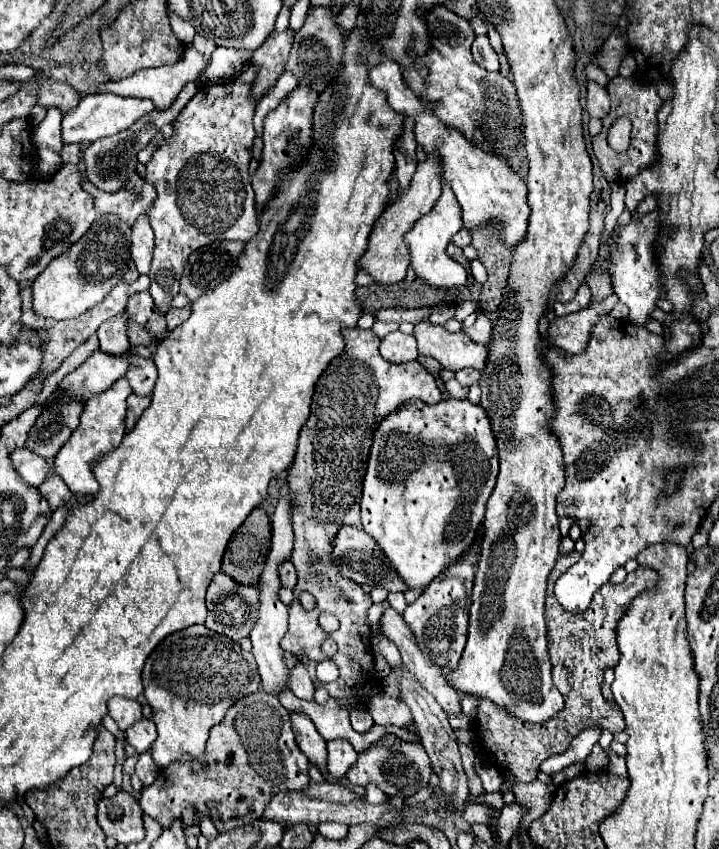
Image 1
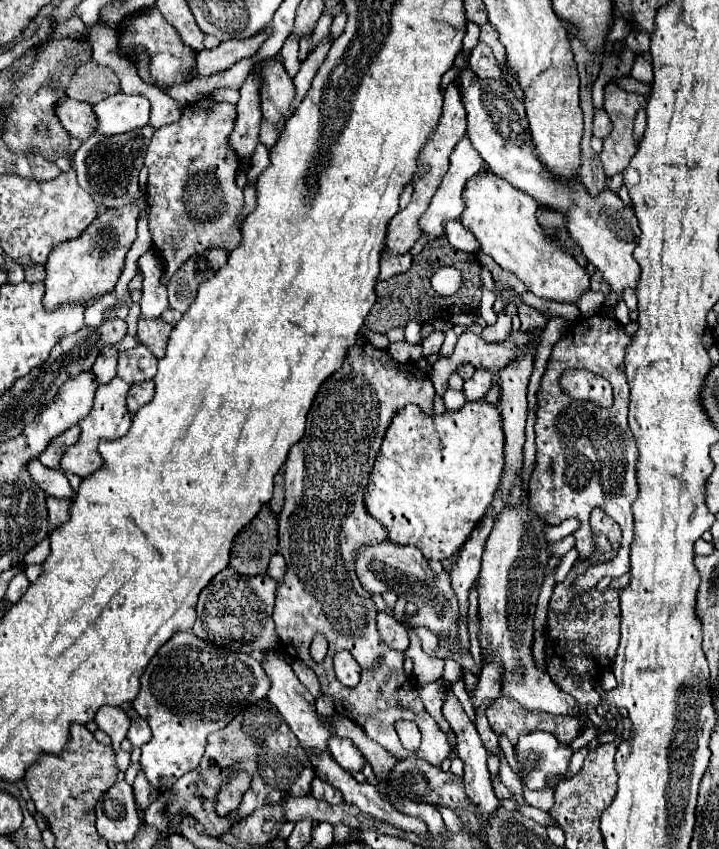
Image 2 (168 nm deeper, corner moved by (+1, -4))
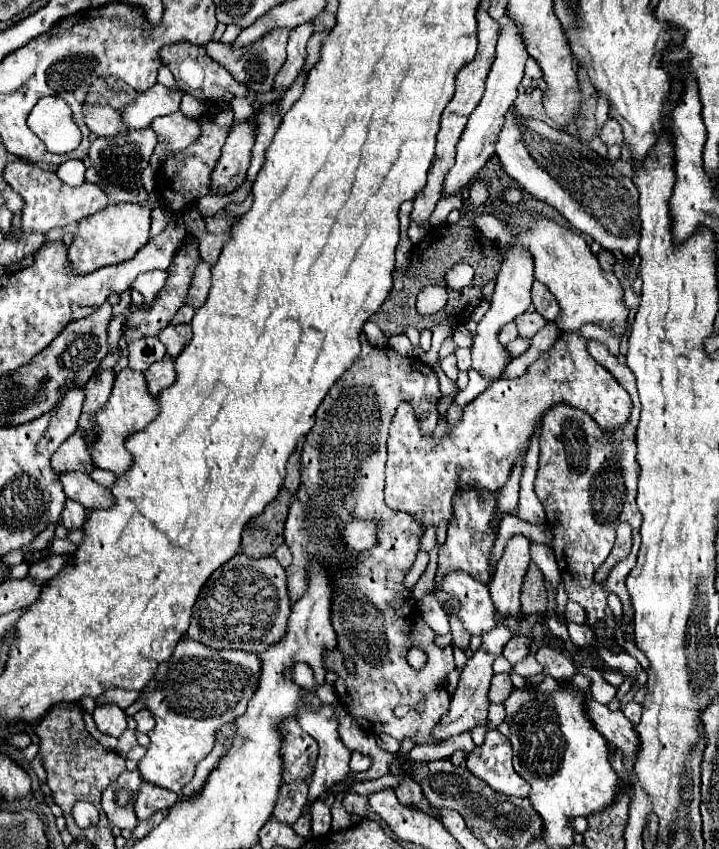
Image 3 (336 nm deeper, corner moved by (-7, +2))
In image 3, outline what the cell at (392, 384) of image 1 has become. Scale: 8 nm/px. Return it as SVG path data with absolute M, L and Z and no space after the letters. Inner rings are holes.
M365 334L359 340L359 358L329 390L317 408L315 426L305 436L301 486L285 522L285 542L293 554L293 562L287 568L287 590L291 604L307 592L307 556L317 556L329 564L325 568L333 572L329 580L333 584L331 622L337 632L335 650L351 654L357 664L357 674L349 674L343 666L343 656L333 654L333 650L323 654L325 670L337 674L335 692L339 704L369 734L387 732L395 740L409 738L413 744L439 744L441 740L431 734L449 712L451 700L443 680L455 668L453 648L437 648L433 642L437 634L421 622L415 602L403 600L403 576L415 562L423 528L409 514L393 512L383 502L385 444L397 404L409 400L417 410L417 418L421 418L423 434L431 434L439 418L439 378L419 358L405 358L391 346L371 346ZM359 518L377 522L377 544L363 554L345 552L339 542L339 526ZM411 648L421 648L427 654L427 664L421 670L411 668L407 662ZM399 704L411 708L411 718L395 718L393 708ZM417 704L423 704L421 712Z

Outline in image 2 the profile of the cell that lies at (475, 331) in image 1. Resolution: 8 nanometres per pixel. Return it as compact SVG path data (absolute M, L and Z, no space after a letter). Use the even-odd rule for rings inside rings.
M499 312L497 322L493 326L485 326L481 332L481 338L485 342L501 342L501 340L507 340L509 332L511 332L511 318L505 312Z

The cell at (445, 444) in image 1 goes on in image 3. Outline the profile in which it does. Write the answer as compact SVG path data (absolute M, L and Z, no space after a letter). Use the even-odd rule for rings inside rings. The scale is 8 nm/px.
M563 332L555 346L541 354L539 360L535 360L525 376L515 380L499 378L495 380L483 394L479 394L473 402L469 402L463 408L463 416L459 422L449 424L443 438L435 436L423 436L419 418L415 416L415 410L408 402L401 402L395 416L393 426L389 432L387 442L387 480L385 480L385 504L391 510L407 512L415 518L423 528L439 524L449 526L453 522L453 498L457 490L461 488L473 488L473 490L487 490L497 492L509 478L513 462L517 460L517 454L521 450L529 448L529 438L533 434L535 424L541 420L545 410L555 406L557 402L567 402L575 408L581 408L589 412L603 430L611 430L623 422L627 422L631 412L631 398L627 390L613 378L609 370L605 370L599 362L595 362L587 352L587 340L575 332Z

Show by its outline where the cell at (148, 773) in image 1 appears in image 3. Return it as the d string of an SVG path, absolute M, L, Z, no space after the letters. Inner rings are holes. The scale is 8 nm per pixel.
M143 782L137 794L137 802L135 802L135 814L139 820L147 820L151 818L157 810L165 810L171 808L175 802L179 800L179 796L171 790L165 790L161 786Z

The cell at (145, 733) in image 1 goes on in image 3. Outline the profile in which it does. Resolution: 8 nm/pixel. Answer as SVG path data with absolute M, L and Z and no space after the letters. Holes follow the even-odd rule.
M147 708L135 712L133 718L135 718L135 724L137 724L137 730L143 732L143 734L147 734L149 730L153 730L153 726L155 726L155 720L153 720L153 716L151 716L151 712Z

